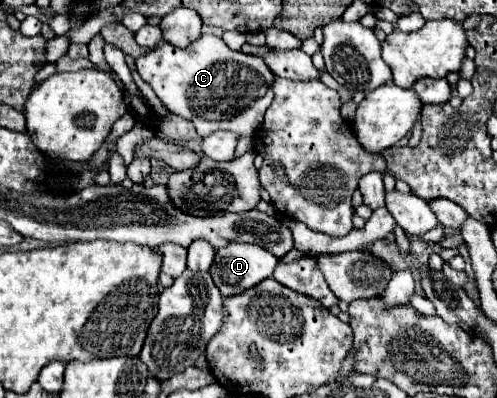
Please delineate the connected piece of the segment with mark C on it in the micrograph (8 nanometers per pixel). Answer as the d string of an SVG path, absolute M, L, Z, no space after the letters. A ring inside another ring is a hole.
M201 35L185 49L163 43L155 51L137 57L137 71L171 113L193 119L201 137L219 129L233 131L239 137L251 137L261 129L263 115L273 101L275 75L267 69L261 57L233 51L215 35ZM241 83L249 83L243 85L243 89L257 89L257 97L251 99L247 91L239 91L239 99L233 97L233 89L239 89Z

